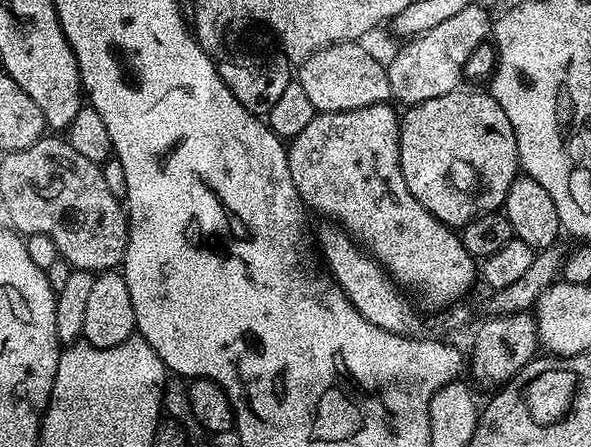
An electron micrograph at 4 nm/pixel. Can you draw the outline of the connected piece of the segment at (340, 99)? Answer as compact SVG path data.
M359 42L332 43L315 51L307 61L299 64L298 82L314 105L317 113L322 111L349 111L366 109L366 105L388 103L392 90L388 80L388 69L379 63Z

